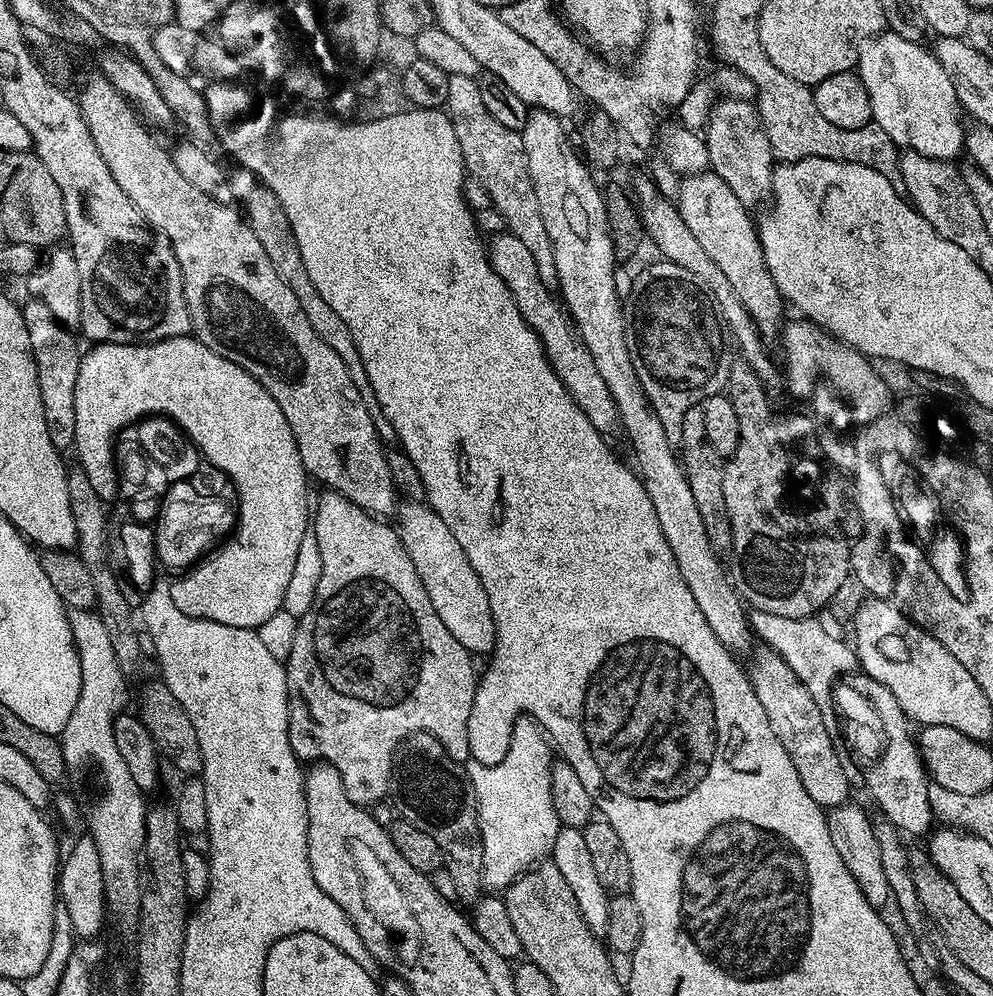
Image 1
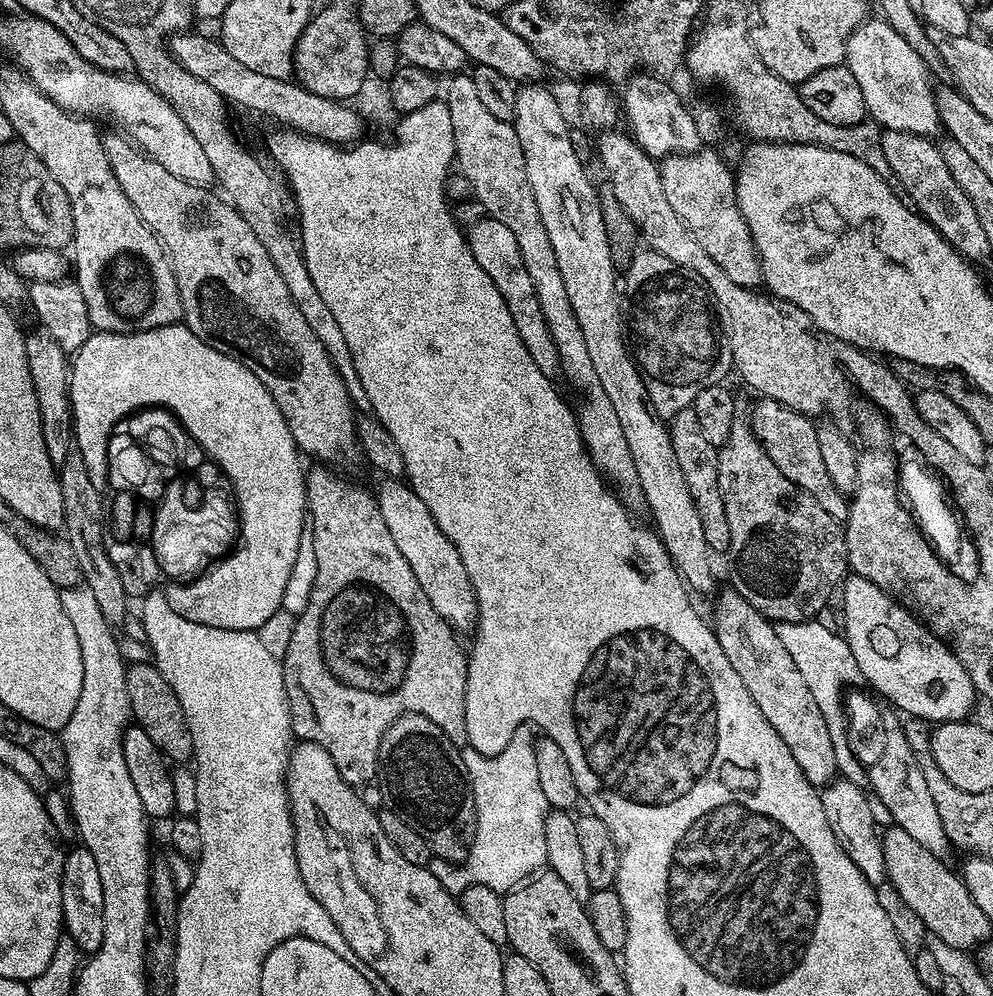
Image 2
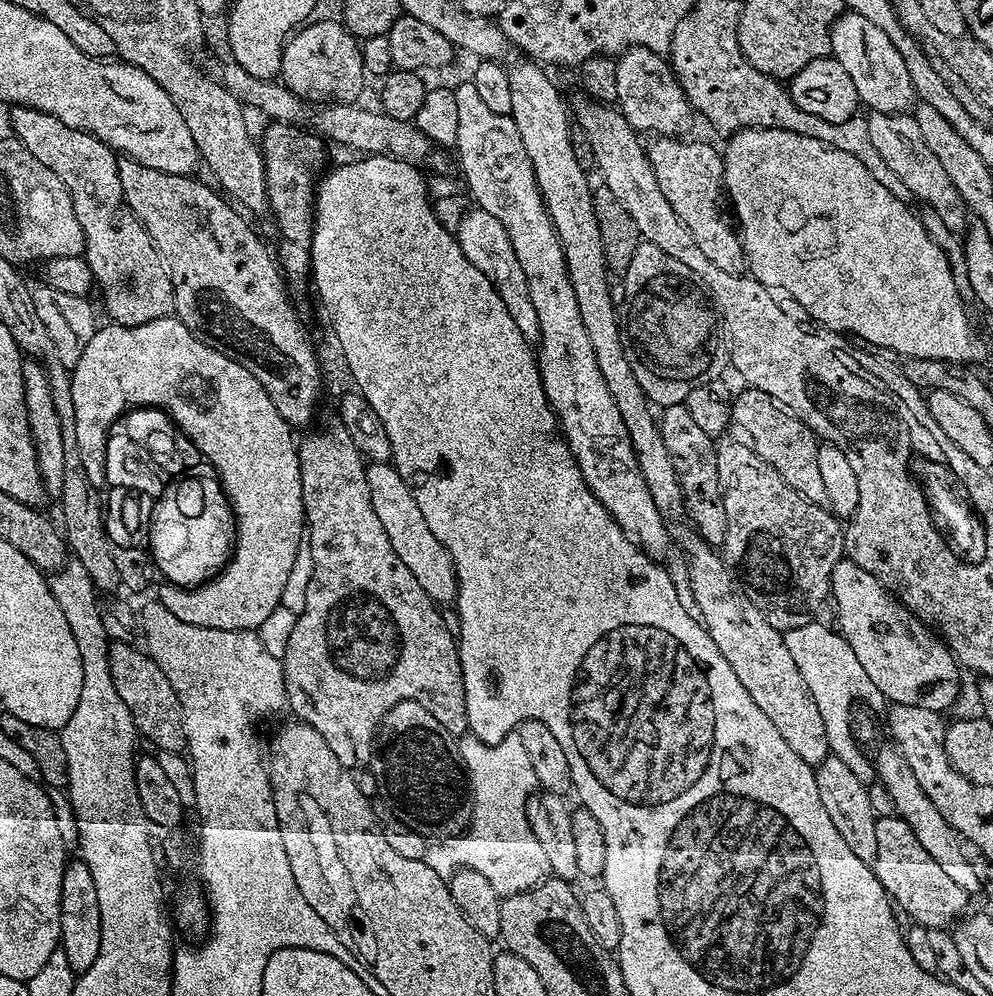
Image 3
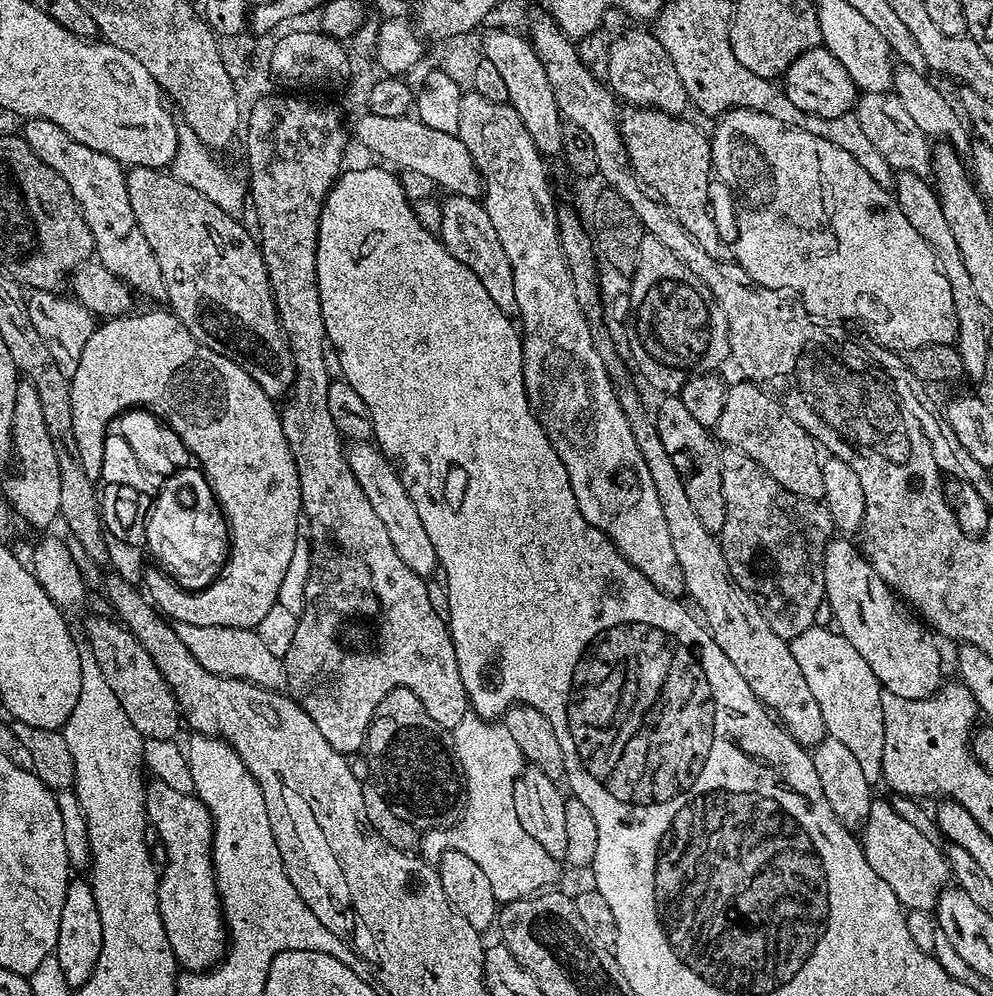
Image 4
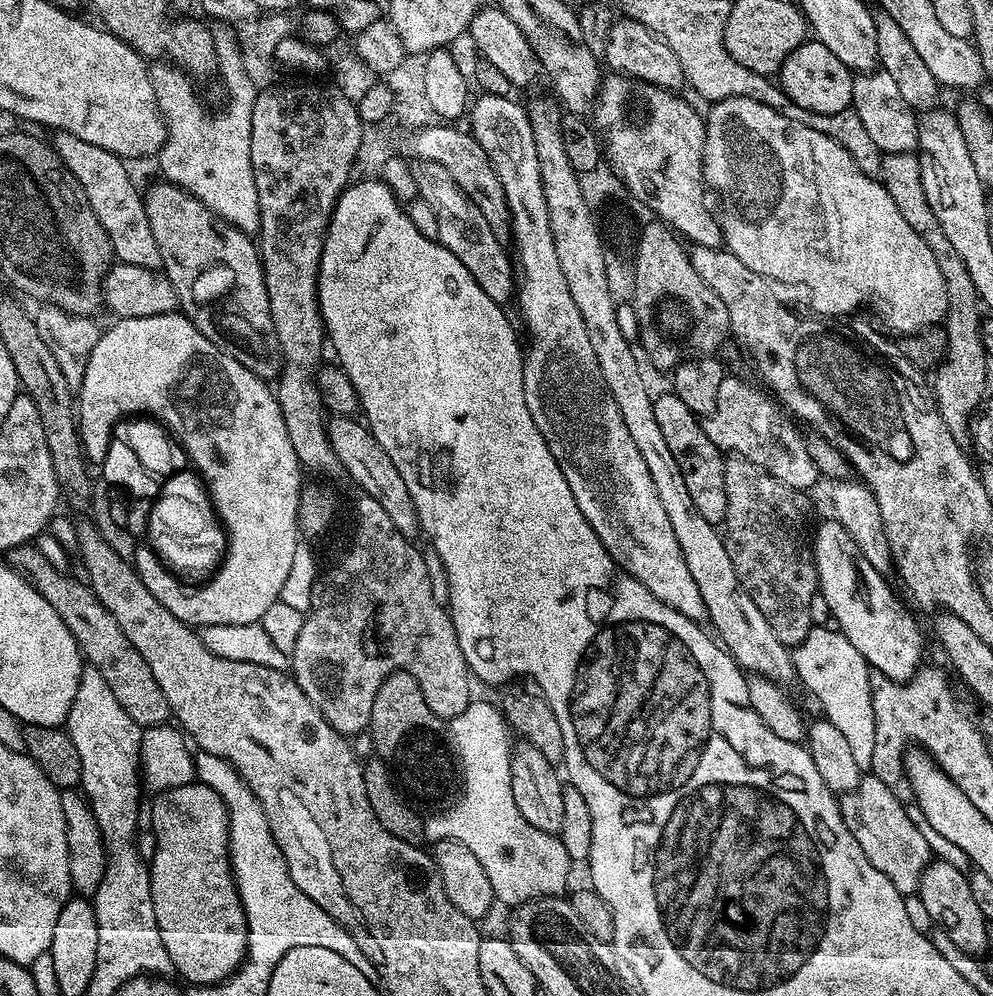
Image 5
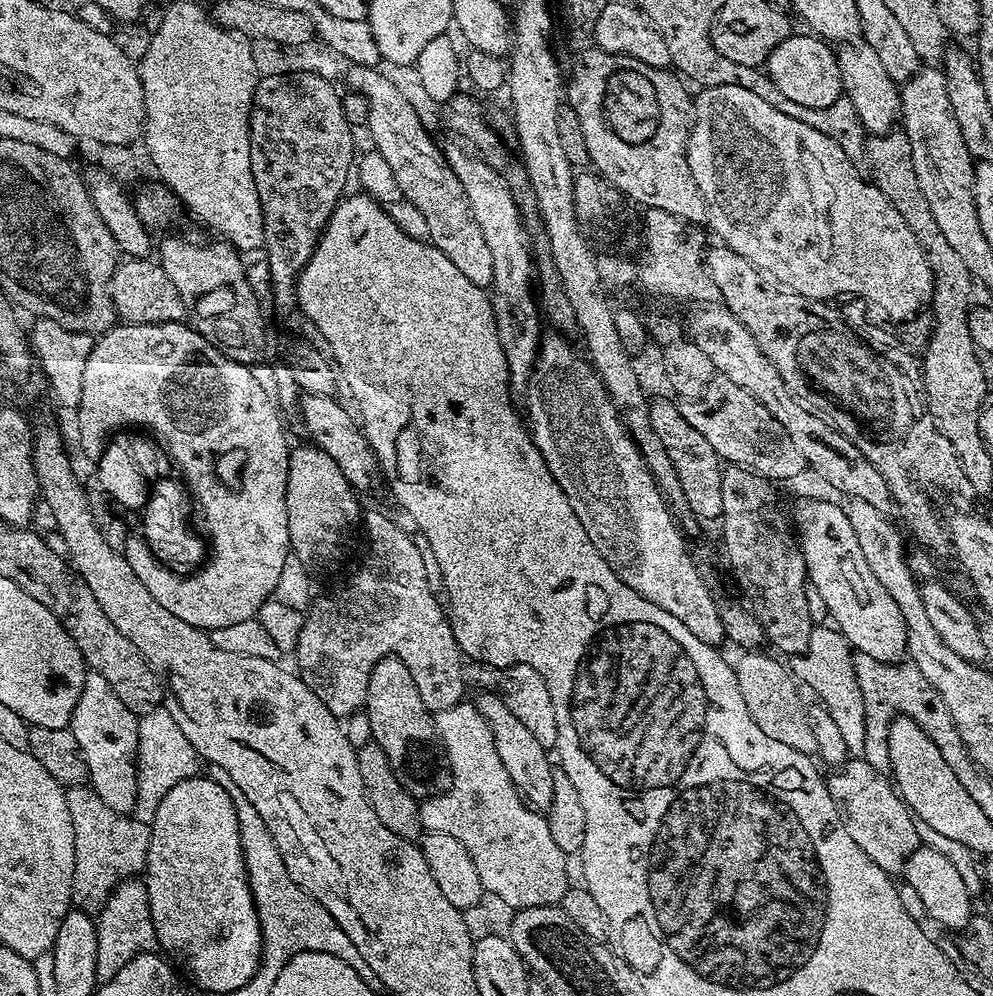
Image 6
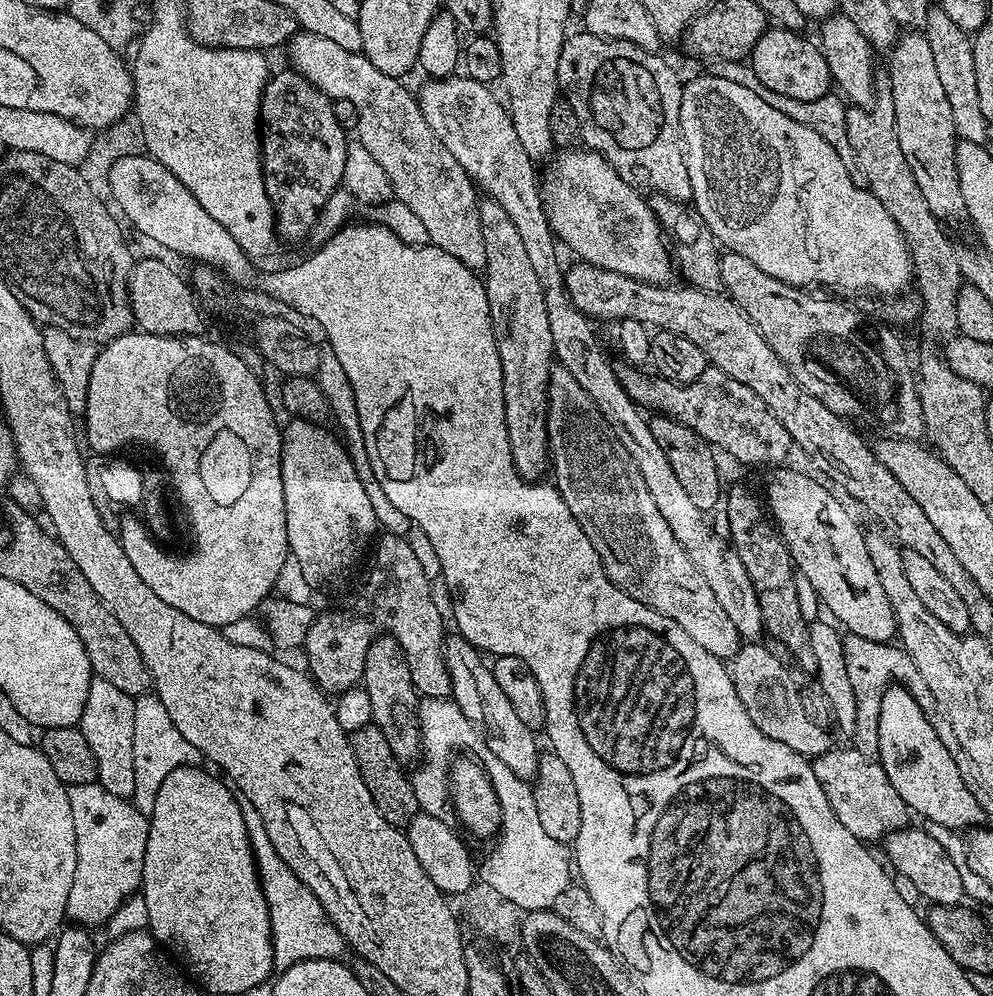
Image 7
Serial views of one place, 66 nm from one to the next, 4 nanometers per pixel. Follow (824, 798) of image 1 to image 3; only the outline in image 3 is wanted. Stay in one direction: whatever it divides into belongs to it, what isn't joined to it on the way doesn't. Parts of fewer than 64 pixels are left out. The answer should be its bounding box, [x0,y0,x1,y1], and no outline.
[684,534,828,766]

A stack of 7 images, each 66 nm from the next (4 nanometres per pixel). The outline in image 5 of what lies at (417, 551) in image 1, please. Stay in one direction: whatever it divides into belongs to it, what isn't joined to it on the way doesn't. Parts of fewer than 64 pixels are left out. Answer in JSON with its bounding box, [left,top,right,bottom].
[326,416,420,538]

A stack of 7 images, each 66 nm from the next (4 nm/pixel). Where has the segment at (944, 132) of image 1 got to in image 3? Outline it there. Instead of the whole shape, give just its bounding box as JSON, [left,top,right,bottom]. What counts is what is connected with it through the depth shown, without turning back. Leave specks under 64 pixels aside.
[832,11,917,114]

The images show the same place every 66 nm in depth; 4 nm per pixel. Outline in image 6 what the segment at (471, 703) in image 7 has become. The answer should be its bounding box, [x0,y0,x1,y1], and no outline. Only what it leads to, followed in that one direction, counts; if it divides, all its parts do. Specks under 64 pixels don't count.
[474,692,554,810]

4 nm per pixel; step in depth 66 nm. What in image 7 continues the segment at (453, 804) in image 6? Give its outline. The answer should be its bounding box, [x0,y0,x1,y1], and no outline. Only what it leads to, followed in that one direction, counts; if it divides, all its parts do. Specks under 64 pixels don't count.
[410,697,574,913]

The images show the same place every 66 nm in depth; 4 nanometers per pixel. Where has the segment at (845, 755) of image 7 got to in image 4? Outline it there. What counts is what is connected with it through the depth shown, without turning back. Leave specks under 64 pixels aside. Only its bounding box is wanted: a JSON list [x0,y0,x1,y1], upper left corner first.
[862,799,950,912]

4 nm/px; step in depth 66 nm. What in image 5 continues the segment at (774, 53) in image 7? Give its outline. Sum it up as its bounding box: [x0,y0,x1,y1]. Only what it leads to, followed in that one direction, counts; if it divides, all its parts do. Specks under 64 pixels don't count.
[778,38,853,116]

